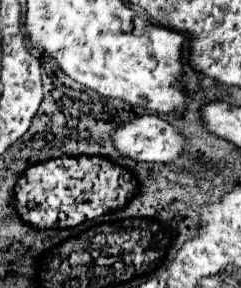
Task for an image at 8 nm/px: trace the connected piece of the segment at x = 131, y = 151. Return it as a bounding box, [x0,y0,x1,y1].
[110,114,184,162]

